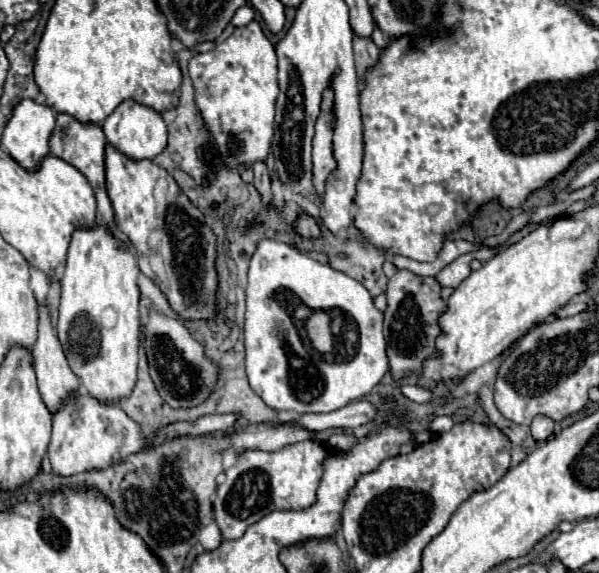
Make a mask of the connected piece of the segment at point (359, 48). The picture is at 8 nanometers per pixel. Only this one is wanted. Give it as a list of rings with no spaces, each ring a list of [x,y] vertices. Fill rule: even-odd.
[[[354,34],[354,58],[356,58],[356,70],[358,70],[360,80],[366,72],[366,68],[374,66],[378,62],[378,56],[380,56],[380,50],[372,38],[362,38],[362,36]]]

